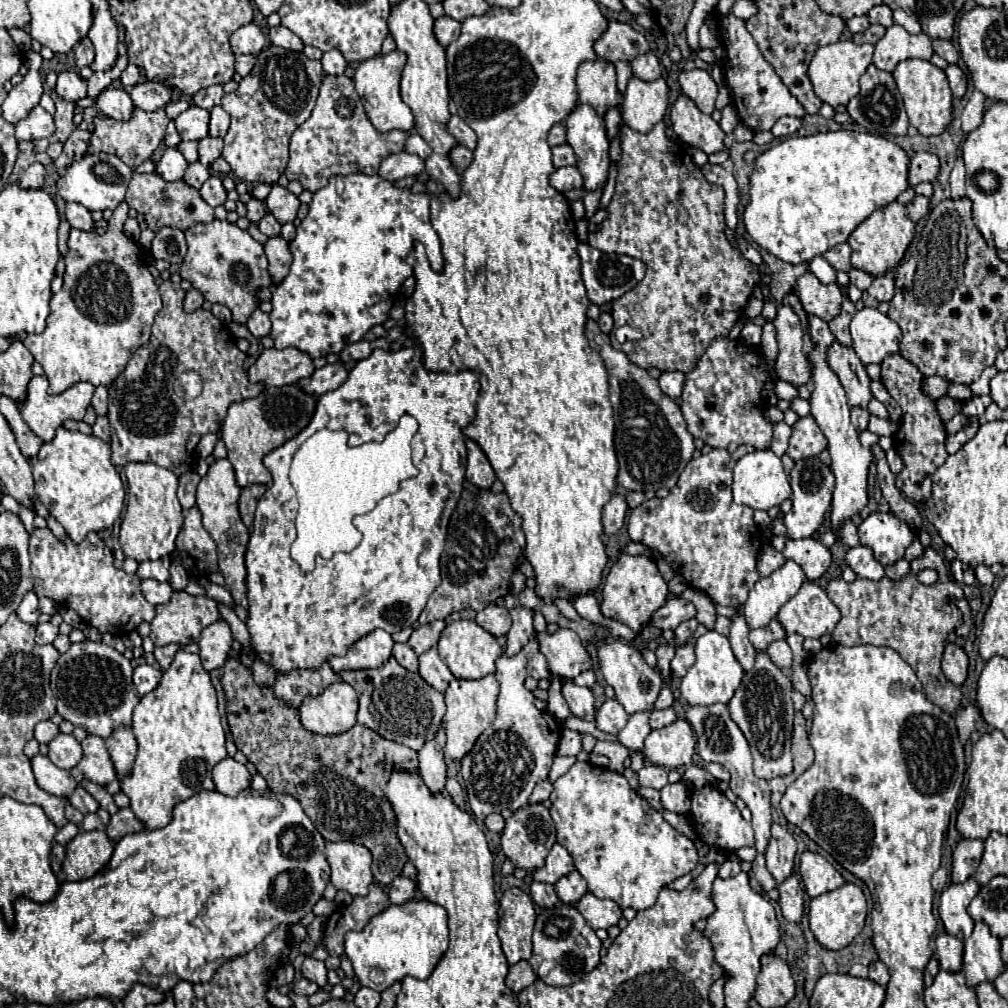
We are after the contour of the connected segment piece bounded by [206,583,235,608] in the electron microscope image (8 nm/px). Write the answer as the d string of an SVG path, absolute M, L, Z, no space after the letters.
M210 583L209 586L206 588L206 595L215 601L222 603L224 605L228 605L228 607L232 607L235 605L235 602L228 591L227 588Z

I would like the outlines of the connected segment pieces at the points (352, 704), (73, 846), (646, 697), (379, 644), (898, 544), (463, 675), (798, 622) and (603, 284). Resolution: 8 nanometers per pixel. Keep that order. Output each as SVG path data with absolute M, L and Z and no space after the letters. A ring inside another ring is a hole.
M334 683L318 697L306 697L300 707L302 725L318 735L346 733L356 725L358 695L348 683Z
M80 831L66 845L62 873L66 881L82 881L96 875L112 857L114 843L104 831Z
M608 635L608 637L604 637L604 641L598 647L598 663L600 663L600 669L602 669L608 685L614 687L616 699L622 703L622 707L626 709L628 715L652 709L652 705L660 693L662 681L656 675L656 671L648 667L648 663L644 661L644 657L640 655L640 651L636 647L626 645L626 641L614 639Z
M376 629L356 641L344 657L330 657L328 663L334 671L358 671L358 669L378 669L390 659L394 639L390 633Z
M872 513L858 527L860 543L872 547L874 557L882 565L892 565L904 557L906 547L912 543L914 533L908 523L900 521L892 513Z
M452 621L446 625L446 629L440 635L438 641L438 653L442 661L450 667L452 675L458 679L482 679L496 671L494 661L502 655L502 647L498 645L496 637L484 631L476 621Z
M804 581L800 591L778 611L776 621L788 635L798 633L802 637L820 639L834 631L840 621L840 611L824 589L812 581Z
M588 243L578 245L578 255L582 259L582 279L588 289L588 297L594 305L604 305L604 303L616 301L626 291L636 287L642 281L644 271L646 271L646 265L640 259L634 259L628 255L610 255L610 253L590 247Z

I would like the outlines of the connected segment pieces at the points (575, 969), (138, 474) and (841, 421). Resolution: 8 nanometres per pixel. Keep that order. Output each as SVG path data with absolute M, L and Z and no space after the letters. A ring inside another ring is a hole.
M558 905L552 909L544 909L536 917L532 943L534 943L534 949L528 963L532 965L534 971L544 959L550 959L556 963L556 967L542 979L546 985L552 985L552 987L568 987L578 983L586 973L590 973L600 963L602 941L596 937L594 929L588 927L588 923L584 921L584 917L578 913L574 905Z
M128 463L124 473L128 481L128 505L120 525L122 551L138 563L164 559L174 551L176 535L184 521L182 507L176 497L178 477L154 463Z
M810 317L810 335L814 349L810 353L812 363L812 381L814 381L814 393L810 397L812 405L812 417L816 419L818 427L822 429L824 437L828 439L828 451L832 455L832 473L836 475L836 489L832 495L832 509L830 509L830 527L836 533L846 519L860 513L868 503L868 467L872 463L872 451L868 447L862 447L858 441L858 431L850 421L850 407L846 403L846 393L836 377L836 373L828 367L826 361L826 349L834 341L834 335L828 329L828 323L820 317Z

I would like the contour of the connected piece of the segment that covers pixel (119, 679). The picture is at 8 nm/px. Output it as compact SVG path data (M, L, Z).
M88 639L72 643L72 647L60 655L50 675L50 689L56 697L56 709L66 721L102 739L110 737L110 733L122 725L130 727L132 711L140 701L132 683L130 661L116 649Z

